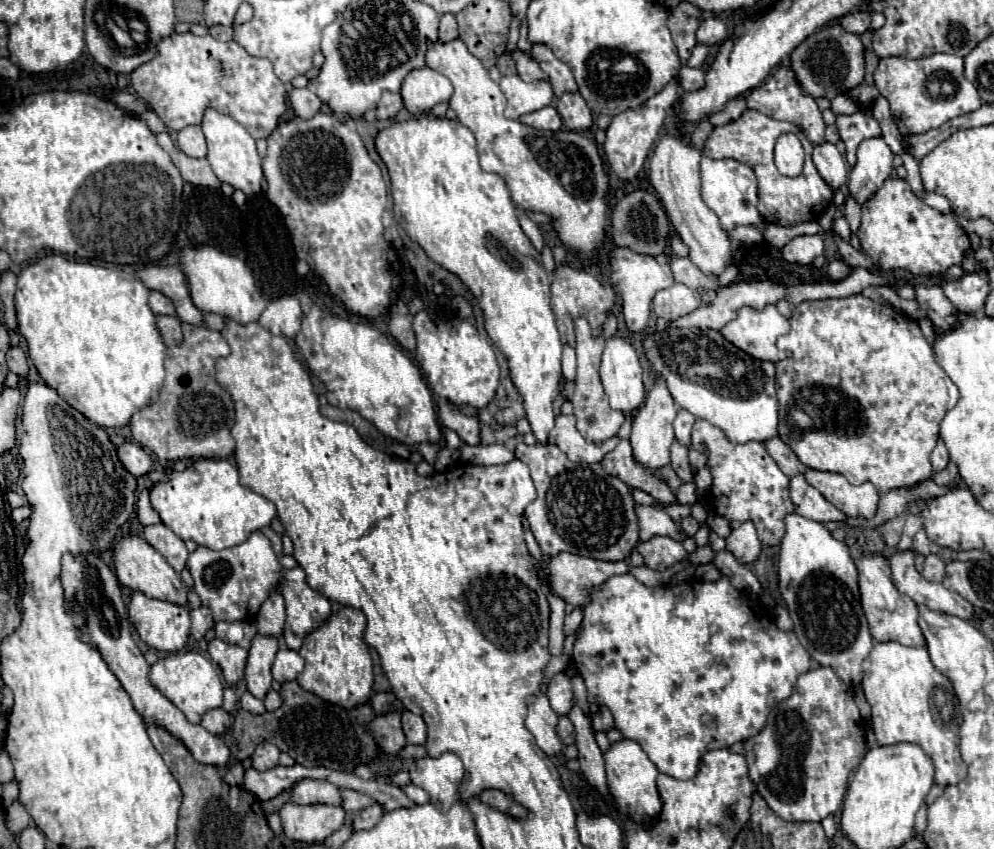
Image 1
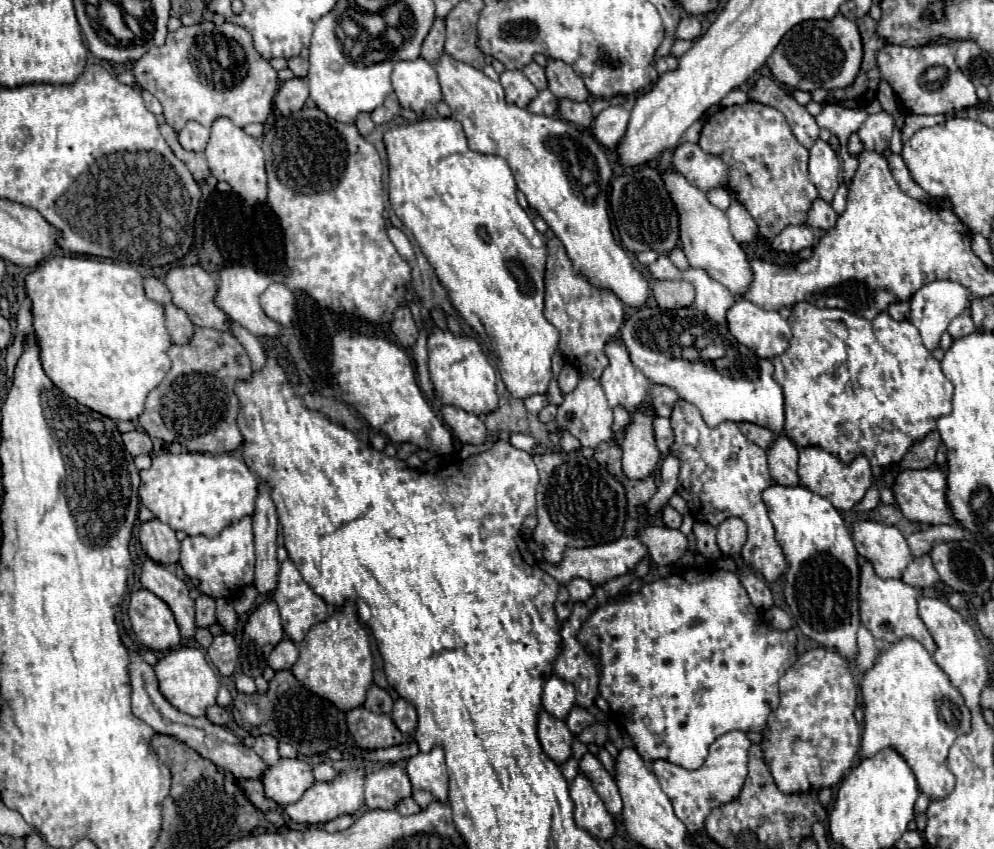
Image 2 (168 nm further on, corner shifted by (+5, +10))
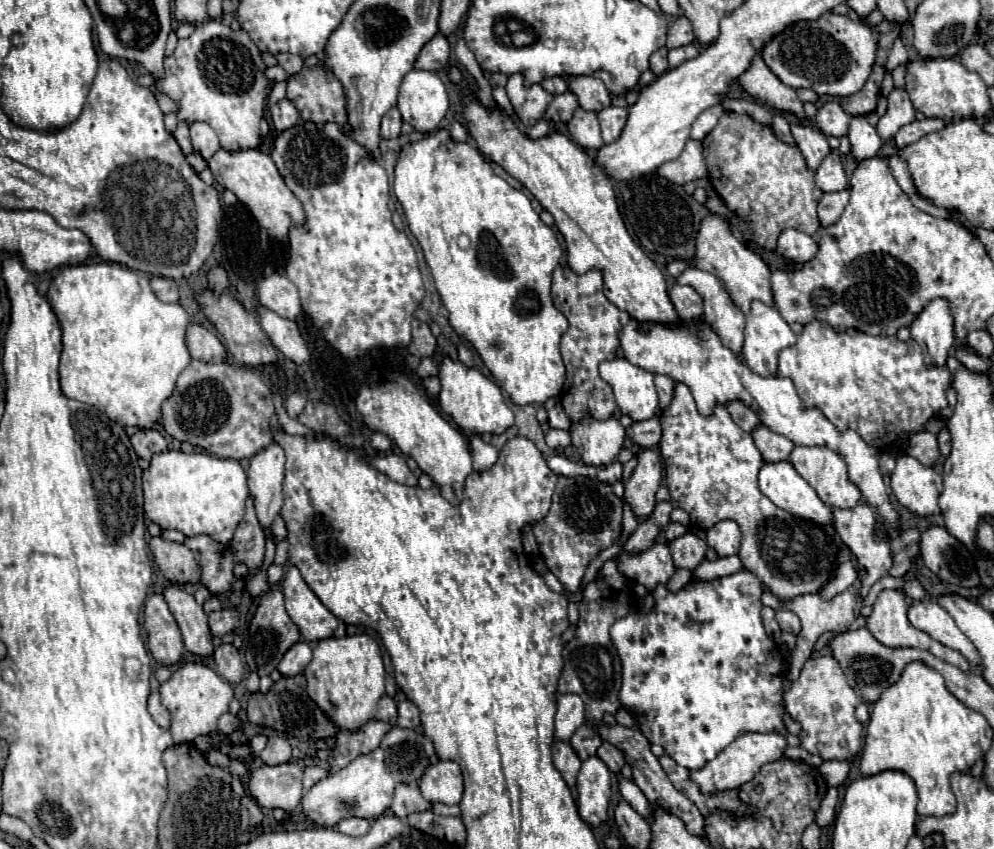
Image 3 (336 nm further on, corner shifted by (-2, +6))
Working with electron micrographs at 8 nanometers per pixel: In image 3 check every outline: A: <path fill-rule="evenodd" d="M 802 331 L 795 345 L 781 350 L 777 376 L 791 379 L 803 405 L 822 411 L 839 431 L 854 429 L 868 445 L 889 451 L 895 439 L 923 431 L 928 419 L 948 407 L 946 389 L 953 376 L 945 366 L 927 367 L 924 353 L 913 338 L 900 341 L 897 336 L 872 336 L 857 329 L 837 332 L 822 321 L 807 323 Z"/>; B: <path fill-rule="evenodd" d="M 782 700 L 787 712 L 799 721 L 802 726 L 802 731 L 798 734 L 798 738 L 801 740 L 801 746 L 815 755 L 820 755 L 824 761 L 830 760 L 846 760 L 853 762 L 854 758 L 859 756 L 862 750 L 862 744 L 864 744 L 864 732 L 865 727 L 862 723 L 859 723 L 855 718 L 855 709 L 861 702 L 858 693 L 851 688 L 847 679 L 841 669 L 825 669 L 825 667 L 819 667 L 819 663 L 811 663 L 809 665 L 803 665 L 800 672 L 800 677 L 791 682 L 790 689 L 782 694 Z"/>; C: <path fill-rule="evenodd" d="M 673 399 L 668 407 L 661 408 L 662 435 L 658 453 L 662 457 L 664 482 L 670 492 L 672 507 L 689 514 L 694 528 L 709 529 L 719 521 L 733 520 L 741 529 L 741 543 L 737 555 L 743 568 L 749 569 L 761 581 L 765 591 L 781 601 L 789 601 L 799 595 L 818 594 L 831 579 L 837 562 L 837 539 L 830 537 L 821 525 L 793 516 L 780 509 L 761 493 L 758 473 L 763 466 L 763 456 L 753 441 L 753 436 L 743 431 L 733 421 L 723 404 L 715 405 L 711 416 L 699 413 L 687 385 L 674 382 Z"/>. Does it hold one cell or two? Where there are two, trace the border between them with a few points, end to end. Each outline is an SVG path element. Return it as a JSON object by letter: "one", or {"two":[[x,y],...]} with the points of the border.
{"A":"one","B":"one","C":"one"}

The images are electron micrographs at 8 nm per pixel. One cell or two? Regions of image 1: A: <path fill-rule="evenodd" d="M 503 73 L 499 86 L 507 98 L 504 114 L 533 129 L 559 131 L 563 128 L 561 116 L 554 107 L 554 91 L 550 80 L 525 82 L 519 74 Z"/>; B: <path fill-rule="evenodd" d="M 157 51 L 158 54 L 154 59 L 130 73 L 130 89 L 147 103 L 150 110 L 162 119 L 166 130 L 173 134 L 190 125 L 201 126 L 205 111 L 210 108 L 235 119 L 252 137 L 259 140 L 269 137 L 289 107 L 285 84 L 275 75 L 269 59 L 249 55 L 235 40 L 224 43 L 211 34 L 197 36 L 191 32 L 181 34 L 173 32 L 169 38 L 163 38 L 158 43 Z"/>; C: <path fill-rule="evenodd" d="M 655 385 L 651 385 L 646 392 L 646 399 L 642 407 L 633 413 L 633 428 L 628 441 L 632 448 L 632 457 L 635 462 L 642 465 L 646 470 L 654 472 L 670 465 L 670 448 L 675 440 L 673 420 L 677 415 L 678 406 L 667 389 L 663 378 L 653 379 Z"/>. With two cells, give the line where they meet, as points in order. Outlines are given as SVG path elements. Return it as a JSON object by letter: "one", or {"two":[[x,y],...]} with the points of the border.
{"A":{"two":[[552,103],[522,114],[517,119]]},"B":"one","C":"one"}

